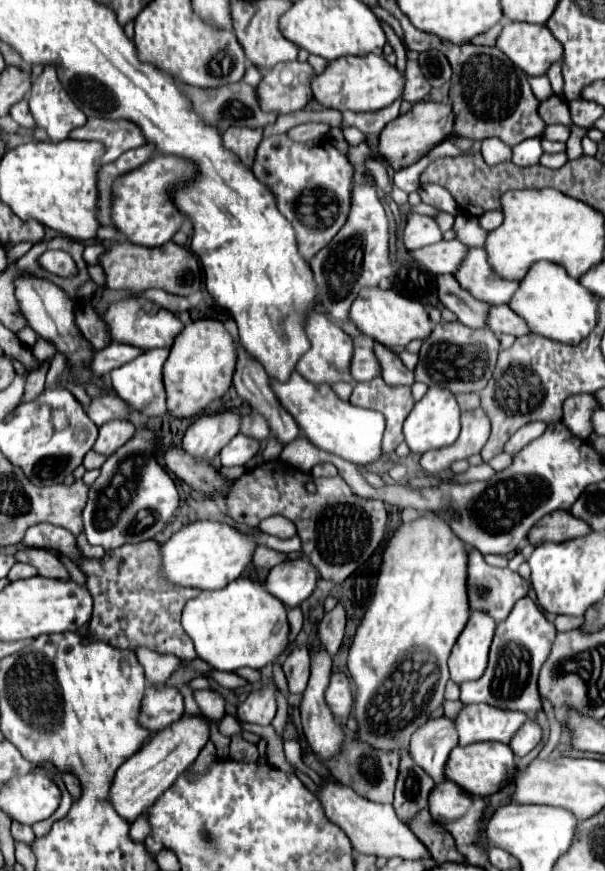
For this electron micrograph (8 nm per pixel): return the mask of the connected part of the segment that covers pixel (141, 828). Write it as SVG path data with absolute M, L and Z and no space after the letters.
M146 814L139 816L130 826L130 837L136 842L143 842L150 832L150 822L146 820Z

